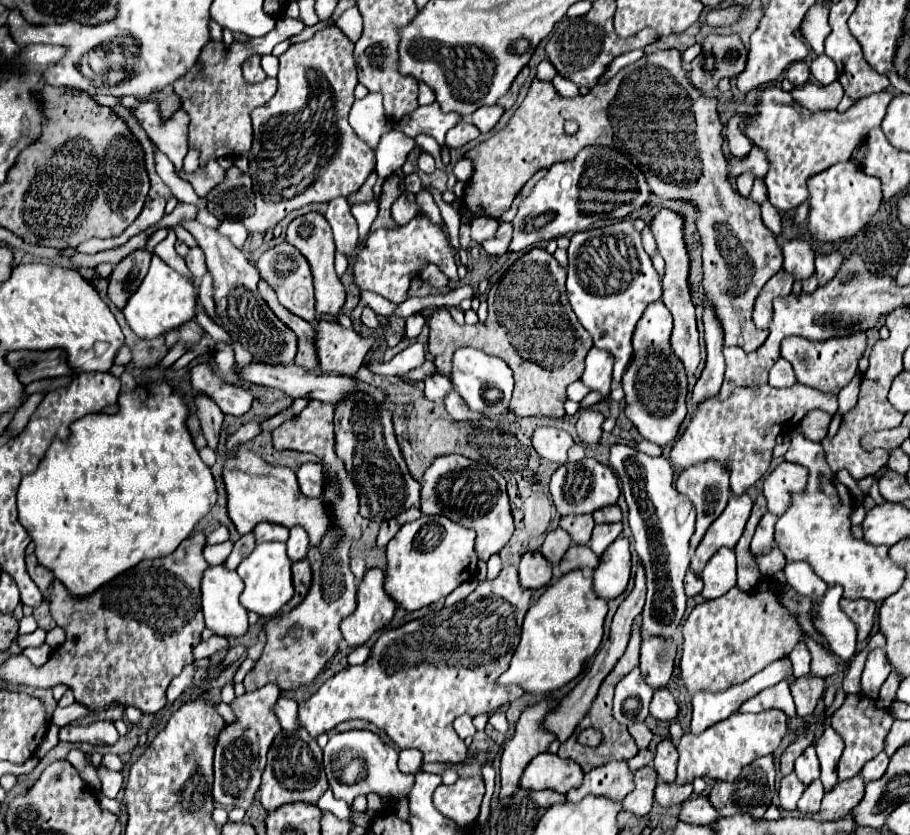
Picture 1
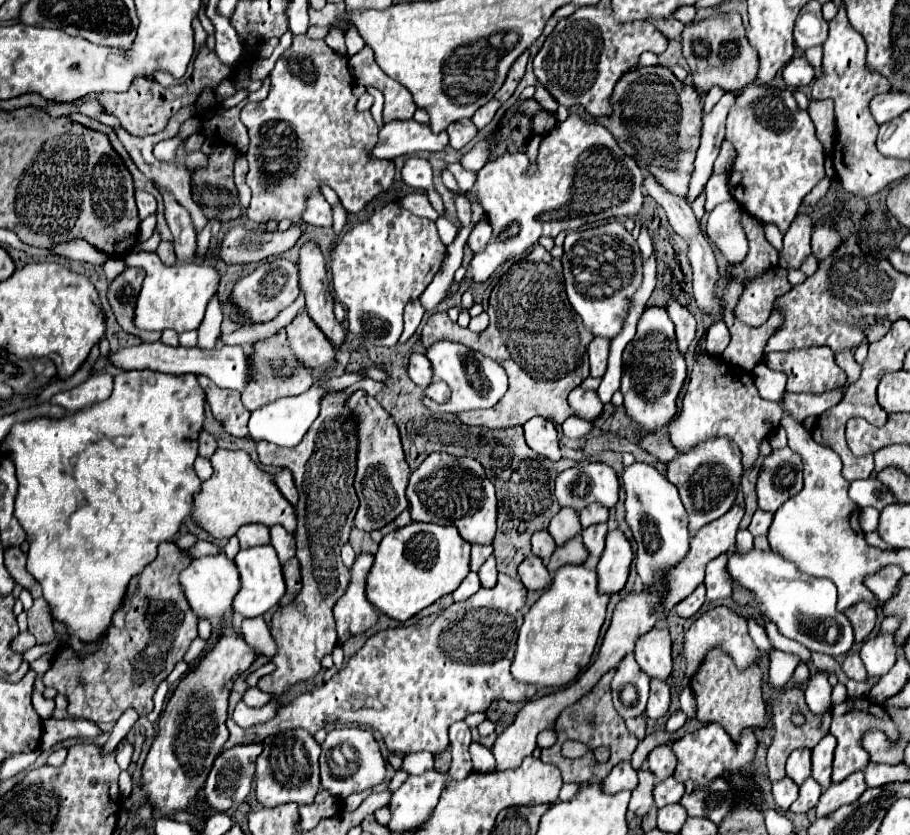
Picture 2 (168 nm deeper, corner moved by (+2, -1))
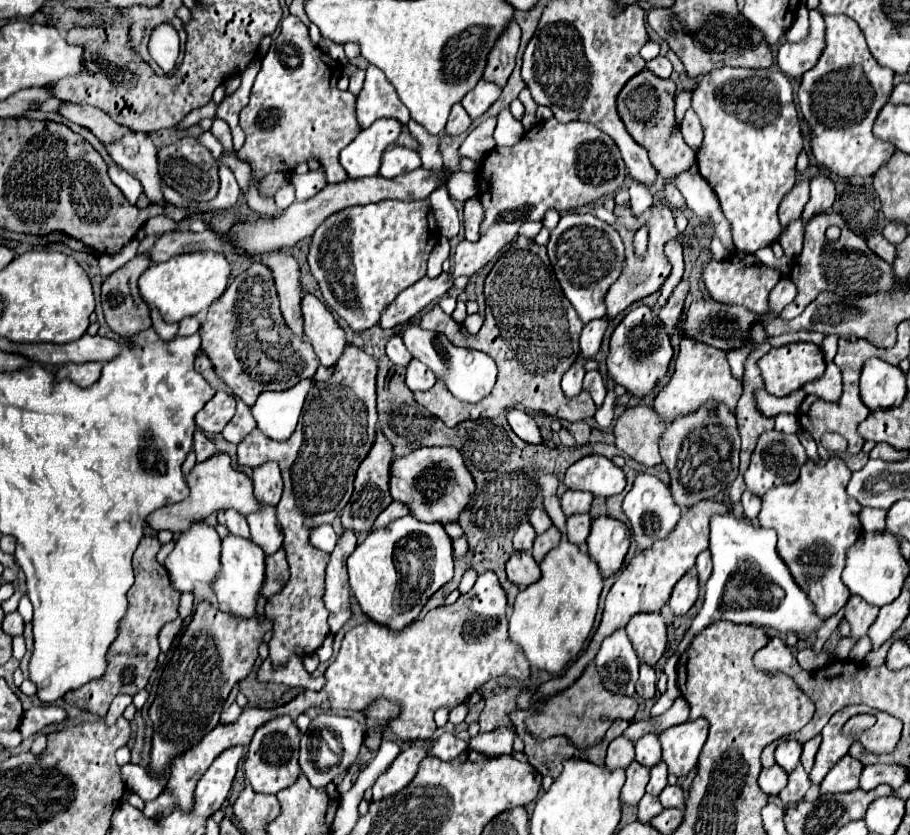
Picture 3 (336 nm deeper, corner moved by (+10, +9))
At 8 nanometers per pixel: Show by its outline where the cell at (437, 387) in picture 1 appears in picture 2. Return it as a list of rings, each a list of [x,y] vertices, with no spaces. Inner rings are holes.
[[[413,354],[411,360],[409,360],[409,378],[421,386],[421,388],[427,388],[433,380],[433,370],[431,370],[431,362],[427,362],[427,356],[425,354]]]

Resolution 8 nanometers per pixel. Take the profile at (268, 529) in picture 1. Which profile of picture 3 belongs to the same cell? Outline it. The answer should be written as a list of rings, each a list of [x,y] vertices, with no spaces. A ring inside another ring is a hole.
[[[231,508],[221,510],[221,512],[217,514],[217,520],[219,520],[219,524],[223,524],[231,534],[241,536],[241,538],[247,538],[247,536],[249,536],[247,520],[245,520],[245,516],[239,514],[237,510],[231,510]]]

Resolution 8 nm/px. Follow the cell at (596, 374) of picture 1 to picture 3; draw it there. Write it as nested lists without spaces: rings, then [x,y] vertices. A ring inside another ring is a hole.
[[[599,318],[599,320],[591,320],[583,332],[581,332],[581,356],[583,358],[593,358],[599,348],[601,348],[601,340],[603,340],[603,334],[607,330],[609,322],[607,318]]]

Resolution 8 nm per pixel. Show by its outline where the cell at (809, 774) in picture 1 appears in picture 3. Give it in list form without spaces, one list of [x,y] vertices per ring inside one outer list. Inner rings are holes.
[[[785,740],[785,742],[781,742],[777,746],[775,760],[777,760],[779,766],[785,768],[785,772],[791,772],[799,764],[801,750],[803,750],[803,744],[801,742],[797,742],[797,740]]]

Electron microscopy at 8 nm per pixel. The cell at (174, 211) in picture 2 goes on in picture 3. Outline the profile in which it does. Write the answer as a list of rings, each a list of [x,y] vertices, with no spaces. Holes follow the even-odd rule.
[[[129,132],[123,138],[103,146],[115,164],[125,168],[141,182],[143,192],[151,202],[163,202],[163,178],[157,170],[157,148],[147,132]]]

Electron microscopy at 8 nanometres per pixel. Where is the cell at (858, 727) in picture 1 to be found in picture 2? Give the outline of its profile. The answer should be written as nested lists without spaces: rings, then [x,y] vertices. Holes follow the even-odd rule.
[[[847,698],[843,704],[833,706],[831,714],[833,714],[833,722],[831,722],[831,734],[837,738],[837,748],[835,748],[835,760],[833,760],[833,782],[841,782],[845,780],[849,774],[857,772],[857,770],[865,770],[869,764],[869,754],[863,748],[861,740],[865,736],[867,730],[871,728],[879,728],[879,730],[887,730],[887,726],[891,722],[885,722],[883,718],[861,710],[859,706],[863,706],[863,698]]]

